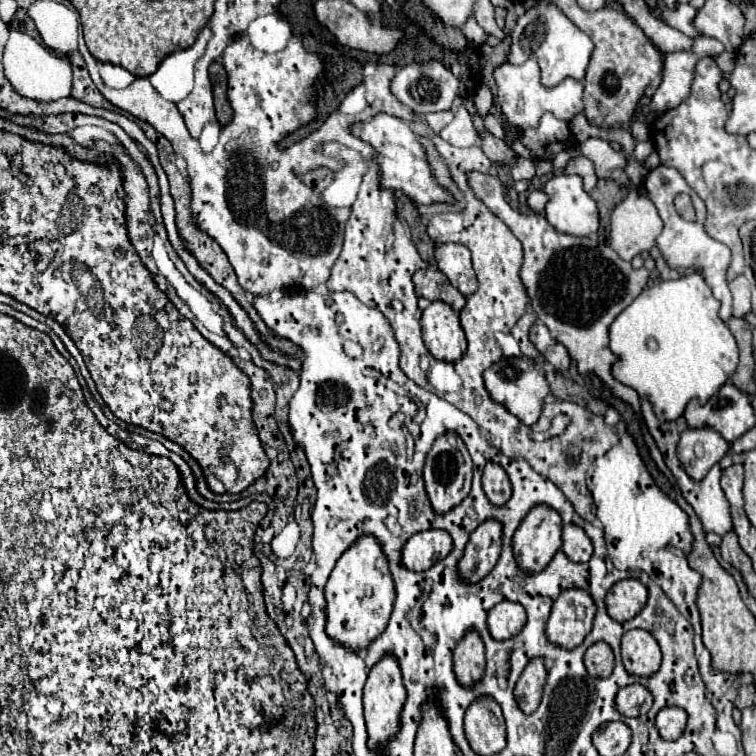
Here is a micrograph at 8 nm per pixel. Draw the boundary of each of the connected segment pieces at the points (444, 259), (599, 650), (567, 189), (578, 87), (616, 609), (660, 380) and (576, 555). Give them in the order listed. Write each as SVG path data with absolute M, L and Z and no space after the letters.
M439 244L435 248L435 260L453 288L457 288L463 296L471 296L477 290L477 278L471 266L469 248L463 244Z
M595 642L593 646L587 648L585 652L585 668L589 676L593 678L607 678L613 672L613 652L609 644L605 642Z
M553 176L541 190L549 196L545 214L555 230L571 236L591 236L599 230L597 204L583 190L579 176Z
M529 58L521 66L515 66L511 62L503 62L495 68L493 76L497 82L497 100L501 104L501 110L507 118L507 122L519 130L537 128L537 122L545 112L551 112L555 118L565 120L565 122L569 122L575 114L581 112L583 84L573 82L573 78L565 78L565 82L561 82L553 90L545 90L545 86L541 86L541 82L539 82L537 60L533 60L533 58Z
M621 580L617 582L605 596L607 614L615 622L627 622L635 618L647 602L647 590L637 580Z
M701 274L645 288L609 328L609 346L617 356L613 378L649 400L659 420L677 420L693 398L707 402L731 378L739 360L735 338L717 312L719 302Z
M563 526L563 546L561 546L561 550L573 562L587 562L593 556L591 540L579 526Z

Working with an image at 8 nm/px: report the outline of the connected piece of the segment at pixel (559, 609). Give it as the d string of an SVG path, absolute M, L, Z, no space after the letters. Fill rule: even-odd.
M565 590L553 604L547 622L547 640L565 650L577 648L591 632L595 604L585 590Z

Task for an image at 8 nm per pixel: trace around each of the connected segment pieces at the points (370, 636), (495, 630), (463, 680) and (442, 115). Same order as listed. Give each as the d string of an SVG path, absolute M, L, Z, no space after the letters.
M361 536L337 560L337 566L333 568L329 582L325 586L325 600L327 600L325 630L327 636L337 644L353 652L365 652L369 644L383 634L391 616L395 590L377 538Z
M499 602L491 608L487 616L487 628L489 634L495 640L507 640L519 634L519 630L525 626L525 610L517 602Z
M469 632L453 652L453 672L461 686L475 686L485 674L485 648L479 634Z
M451 110L449 112L433 112L433 114L425 116L425 122L431 126L431 130L435 134L439 134L451 120L453 120L453 112Z

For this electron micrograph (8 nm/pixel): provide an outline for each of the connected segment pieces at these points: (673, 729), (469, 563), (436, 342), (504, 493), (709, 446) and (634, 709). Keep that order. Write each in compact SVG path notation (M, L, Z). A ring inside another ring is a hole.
M671 706L671 708L663 708L657 714L655 728L663 740L677 740L685 730L685 722L687 722L685 710Z
M487 520L469 538L457 572L465 584L481 582L501 554L501 524Z
M431 302L421 316L423 342L429 354L443 362L457 362L465 352L459 314L445 302Z
M489 462L483 470L483 490L493 506L503 506L511 498L511 484L505 470Z
M687 428L681 434L677 444L677 458L681 460L685 472L695 480L703 480L705 474L729 452L729 442L711 428L691 430ZM691 460L695 464L691 466Z
M641 684L621 688L615 698L615 706L623 716L641 716L651 708L651 704L653 704L651 692Z

